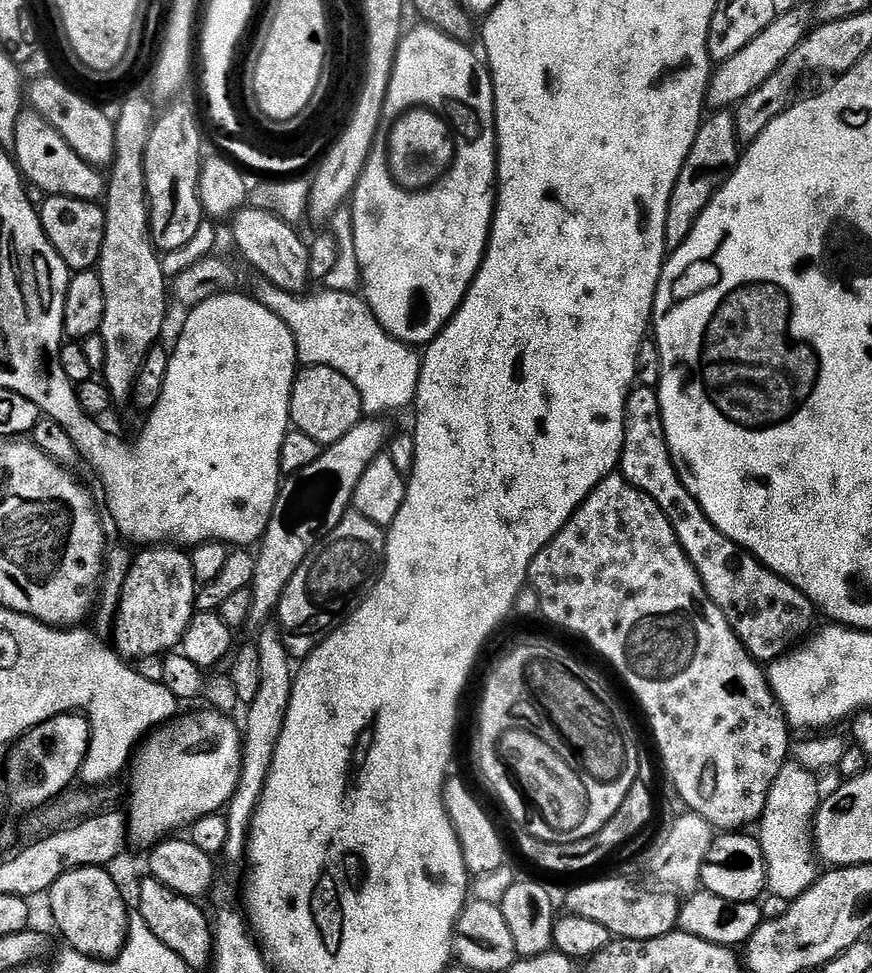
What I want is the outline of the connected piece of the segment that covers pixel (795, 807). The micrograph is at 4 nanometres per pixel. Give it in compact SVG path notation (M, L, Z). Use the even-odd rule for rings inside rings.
M785 762L768 791L764 815L758 821L758 839L764 855L767 891L791 902L800 897L818 879L818 860L812 853L812 826L822 799L820 784L804 765Z

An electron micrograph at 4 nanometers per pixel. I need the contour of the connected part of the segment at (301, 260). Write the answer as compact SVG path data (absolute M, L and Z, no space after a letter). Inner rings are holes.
M246 206L233 215L232 236L243 258L260 274L267 283L280 289L300 294L309 283L309 245L300 238L291 223L269 210Z

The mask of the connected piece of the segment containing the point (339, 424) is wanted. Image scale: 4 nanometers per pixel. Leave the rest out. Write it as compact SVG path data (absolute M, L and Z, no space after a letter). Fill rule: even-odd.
M305 367L292 384L290 420L295 431L309 435L321 446L337 444L365 415L362 398L354 386L334 369Z

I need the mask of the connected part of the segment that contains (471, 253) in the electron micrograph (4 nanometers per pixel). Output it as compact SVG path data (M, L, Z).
M420 22L417 23L417 25L417 28L410 29L409 27L407 31L403 33L403 39L392 61L391 80L389 82L388 92L385 94L384 112L381 114L380 128L377 130L376 140L372 144L372 152L369 154L369 158L365 162L363 170L361 170L360 180L357 181L355 191L351 194L350 209L353 220L354 250L357 251L357 258L360 263L360 271L362 273L362 296L364 300L367 301L372 314L376 316L377 322L380 323L385 331L394 339L400 340L406 345L427 346L431 344L432 339L452 321L452 316L460 309L460 304L466 298L466 294L478 274L480 263L484 261L484 251L488 248L488 235L492 233L492 217L496 215L496 193L498 191L498 185L496 183L496 99L494 98L494 90L492 89L492 74L488 70L487 63L485 63L479 55L476 57L475 54L468 49L471 47L469 47L467 43L450 38L442 30L432 27L432 25L427 22Z

